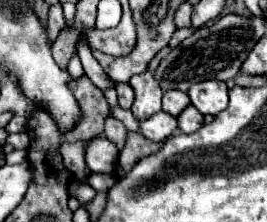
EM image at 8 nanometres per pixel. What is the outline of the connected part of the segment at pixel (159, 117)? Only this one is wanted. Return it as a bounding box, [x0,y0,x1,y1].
[140,112,178,142]

